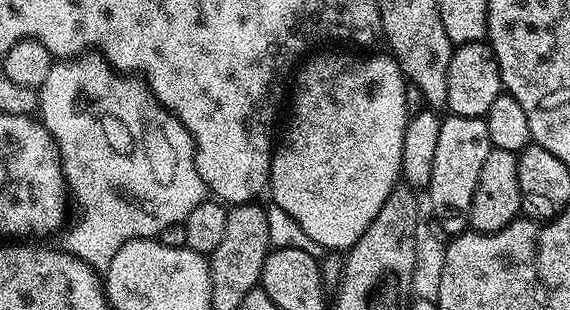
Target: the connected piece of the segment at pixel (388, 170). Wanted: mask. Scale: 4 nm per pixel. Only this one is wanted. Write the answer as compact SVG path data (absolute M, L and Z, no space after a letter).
M388 53L372 55L369 59L356 59L353 63L336 63L336 59L332 55L314 55L294 75L296 94L293 95L292 99L296 102L296 112L288 119L288 132L285 133L284 140L281 143L279 140L278 146L272 152L270 195L272 191L273 197L276 198L273 199L275 206L282 208L286 213L290 213L290 217L294 217L294 221L298 221L298 225L302 225L302 229L306 229L306 237L313 239L320 248L328 250L329 247L332 251L344 253L362 237L363 231L374 221L375 215L382 209L382 203L390 196L392 188L397 185L401 178L402 141L410 118L406 109L406 80L405 75L400 71L399 64Z

